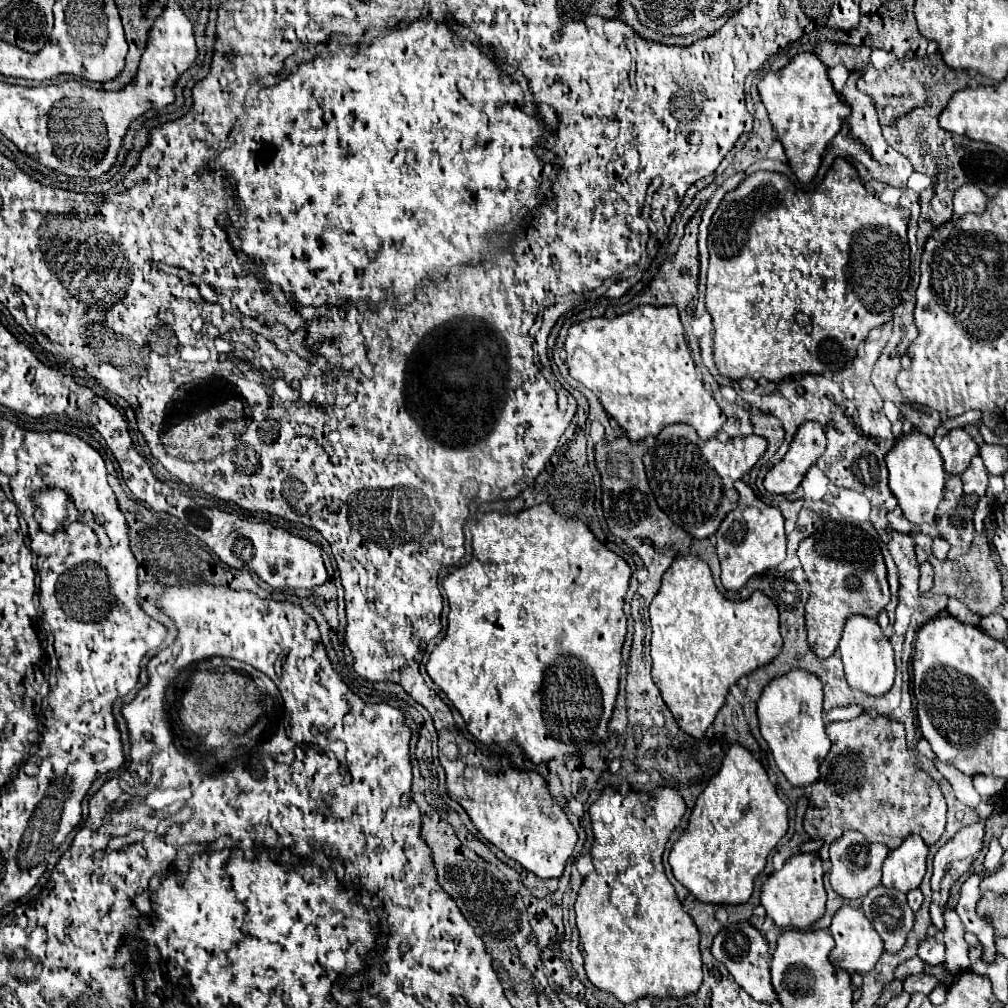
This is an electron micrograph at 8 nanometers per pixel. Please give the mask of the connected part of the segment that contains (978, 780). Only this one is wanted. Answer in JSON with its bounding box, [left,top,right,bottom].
[973,774,1005,800]

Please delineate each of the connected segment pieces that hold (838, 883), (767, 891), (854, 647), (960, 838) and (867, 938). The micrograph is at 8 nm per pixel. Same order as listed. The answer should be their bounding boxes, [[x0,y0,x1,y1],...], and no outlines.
[[831,832,889,900],[761,852,825,928],[839,616,895,696],[931,822,983,892],[829,906,883,974]]

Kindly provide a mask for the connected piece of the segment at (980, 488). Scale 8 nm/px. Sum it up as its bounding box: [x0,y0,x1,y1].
[961,455,989,496]

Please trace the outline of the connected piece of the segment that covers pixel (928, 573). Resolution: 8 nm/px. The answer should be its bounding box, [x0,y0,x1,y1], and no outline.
[919,562,933,594]

